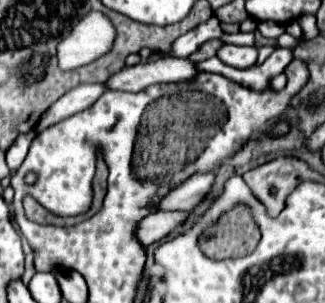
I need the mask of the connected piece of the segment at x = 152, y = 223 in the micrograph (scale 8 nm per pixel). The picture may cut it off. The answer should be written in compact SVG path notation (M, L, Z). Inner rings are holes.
M152 212L138 222L134 236L142 246L148 246L166 238L172 230L180 228L184 220L186 212Z

